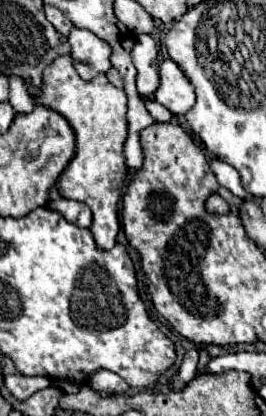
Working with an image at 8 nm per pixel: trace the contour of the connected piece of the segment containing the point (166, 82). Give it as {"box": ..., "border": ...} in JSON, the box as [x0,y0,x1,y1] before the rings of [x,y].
{"box":[155,59,195,115],"border":[[[165,59],[161,63],[159,79],[161,81],[155,91],[155,99],[173,115],[185,115],[195,103],[193,85],[189,85],[189,79],[171,59]]]}

